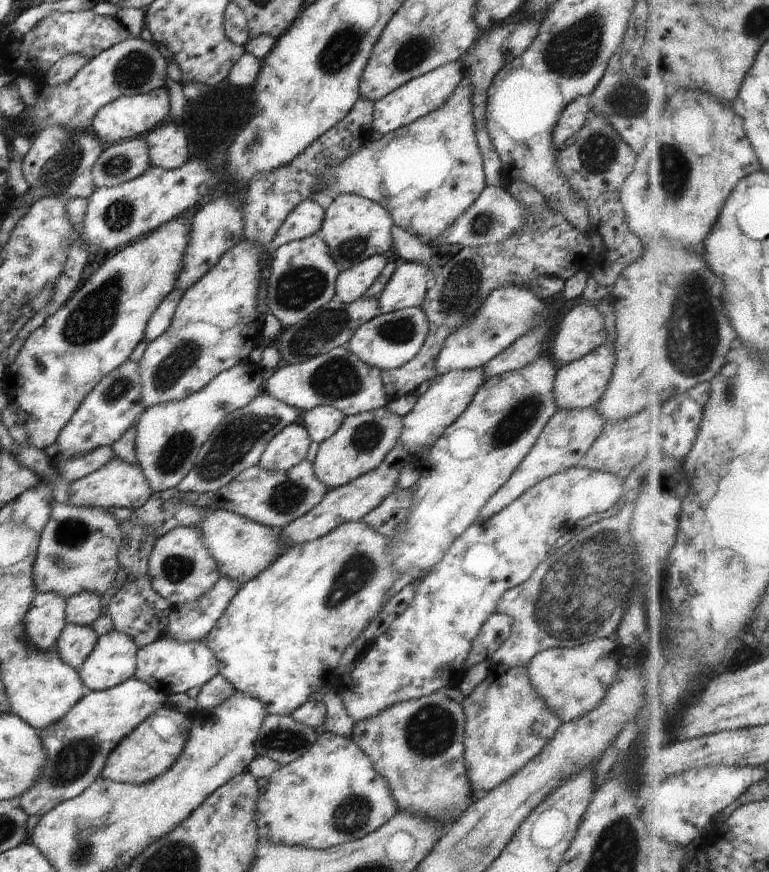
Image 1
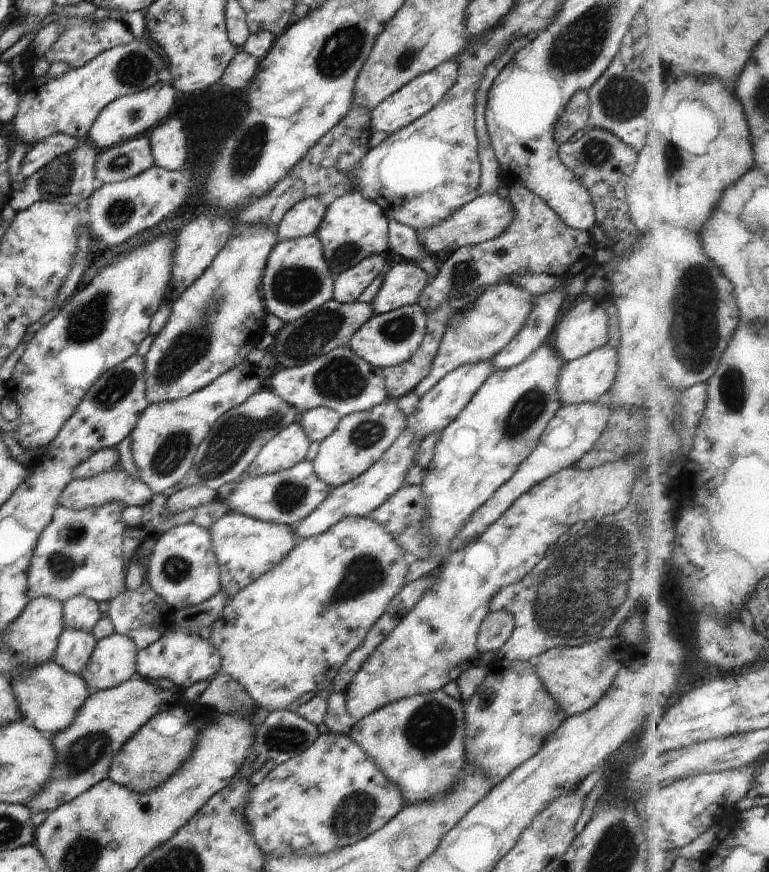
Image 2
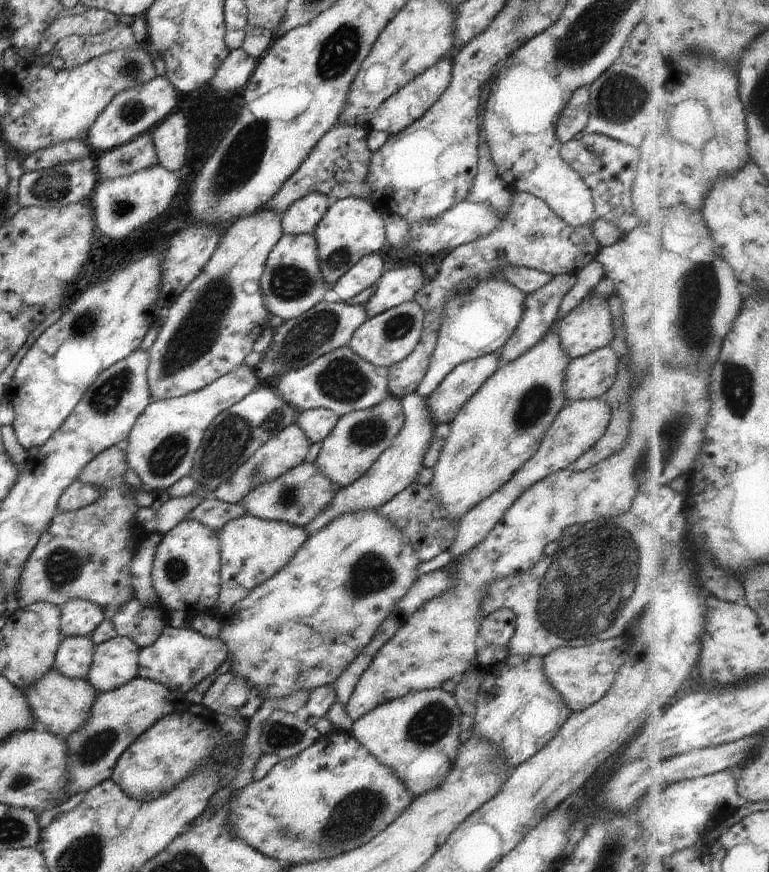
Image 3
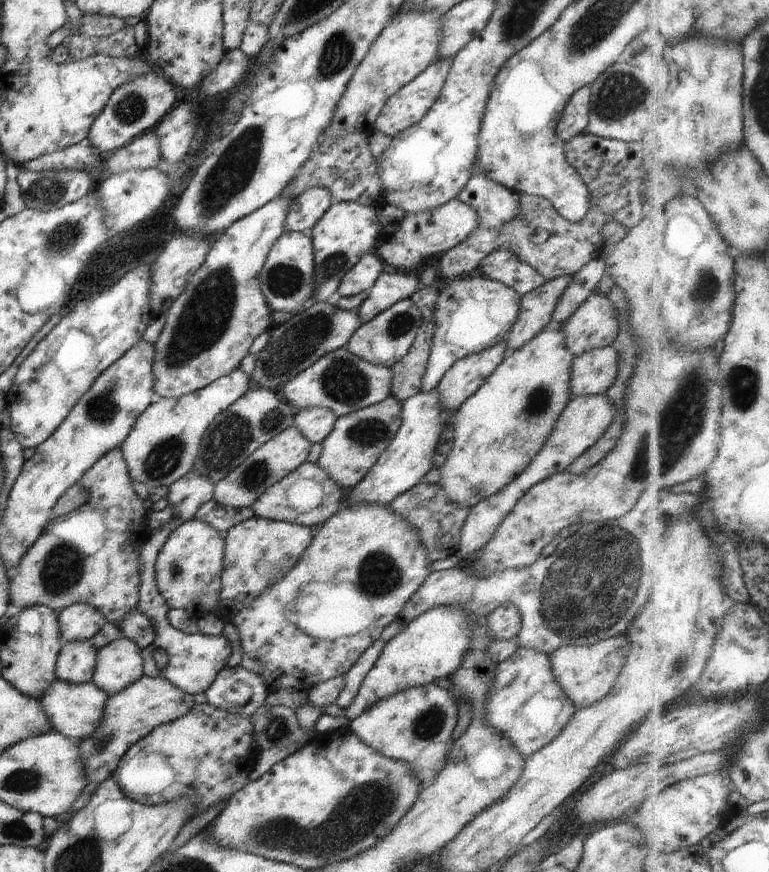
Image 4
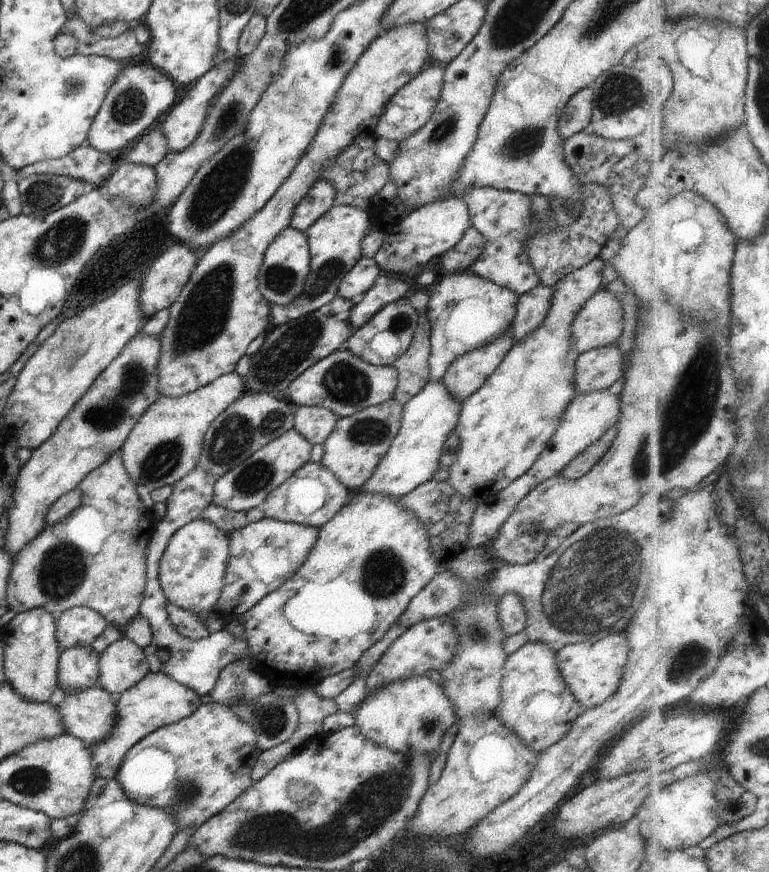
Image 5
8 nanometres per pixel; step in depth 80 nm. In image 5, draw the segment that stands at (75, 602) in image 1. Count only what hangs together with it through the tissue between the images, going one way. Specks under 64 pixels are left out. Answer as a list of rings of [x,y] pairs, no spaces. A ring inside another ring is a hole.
[[[74,607],[58,614],[55,625],[56,640],[59,644],[59,650],[62,652],[75,646],[90,647],[92,641],[104,632],[108,622],[99,612],[90,607]]]

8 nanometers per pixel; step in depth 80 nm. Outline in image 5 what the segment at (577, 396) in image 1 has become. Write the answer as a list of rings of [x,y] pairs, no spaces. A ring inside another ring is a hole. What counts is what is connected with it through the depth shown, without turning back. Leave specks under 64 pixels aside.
[[[618,344],[580,353],[575,360],[577,394],[610,388],[625,374],[625,354]]]

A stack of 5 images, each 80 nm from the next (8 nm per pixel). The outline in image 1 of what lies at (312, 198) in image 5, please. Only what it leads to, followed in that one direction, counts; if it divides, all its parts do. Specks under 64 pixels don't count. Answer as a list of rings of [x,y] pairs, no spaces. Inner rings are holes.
[[[312,199],[303,200],[285,218],[273,238],[272,251],[280,245],[318,234],[325,210]]]

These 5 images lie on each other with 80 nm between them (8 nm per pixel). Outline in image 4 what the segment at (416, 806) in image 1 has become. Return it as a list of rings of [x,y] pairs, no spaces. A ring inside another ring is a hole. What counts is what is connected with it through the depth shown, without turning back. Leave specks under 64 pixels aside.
[[[434,683],[401,690],[372,703],[348,726],[360,740],[392,760],[404,761],[424,788],[443,769],[453,745],[452,731],[459,717],[458,702],[448,689]]]

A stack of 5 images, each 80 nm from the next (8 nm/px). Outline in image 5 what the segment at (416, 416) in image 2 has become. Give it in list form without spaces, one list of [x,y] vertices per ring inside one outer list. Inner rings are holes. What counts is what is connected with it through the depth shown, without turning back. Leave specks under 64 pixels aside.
[[[506,330],[495,341],[457,356],[441,381],[455,399],[464,402],[484,386],[486,379],[500,366],[515,341],[510,330]]]

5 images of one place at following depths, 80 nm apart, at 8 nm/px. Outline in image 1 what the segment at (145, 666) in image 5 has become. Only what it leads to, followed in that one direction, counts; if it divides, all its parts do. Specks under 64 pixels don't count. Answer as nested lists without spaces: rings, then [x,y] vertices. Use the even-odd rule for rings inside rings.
[[[116,630],[98,637],[95,649],[78,669],[91,691],[103,691],[135,676],[138,647],[132,637]]]

